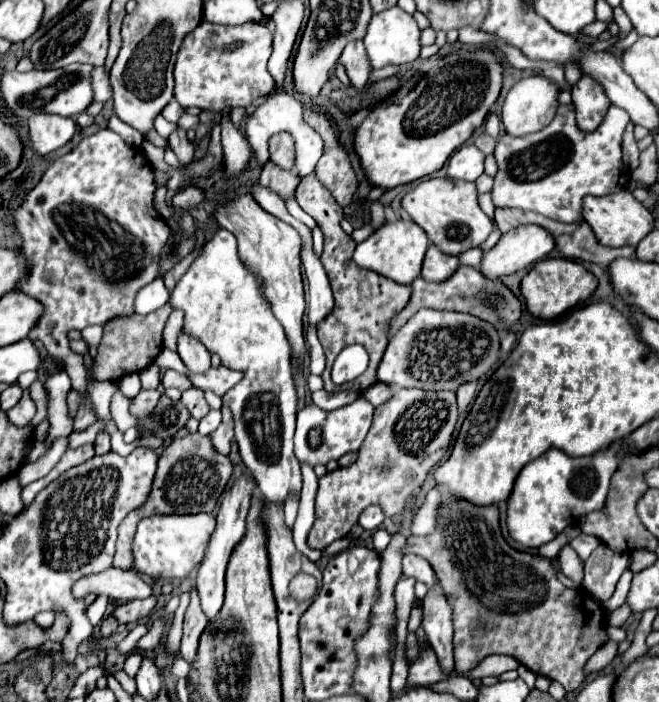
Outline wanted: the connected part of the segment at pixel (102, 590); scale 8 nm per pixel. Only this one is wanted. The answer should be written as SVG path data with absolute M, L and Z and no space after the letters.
M105 570L101 574L87 576L79 580L73 588L75 596L85 594L97 594L97 596L109 596L113 602L129 602L135 598L147 598L151 596L151 586L133 570Z

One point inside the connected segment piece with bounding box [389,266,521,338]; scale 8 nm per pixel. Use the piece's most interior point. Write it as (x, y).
(467, 291)

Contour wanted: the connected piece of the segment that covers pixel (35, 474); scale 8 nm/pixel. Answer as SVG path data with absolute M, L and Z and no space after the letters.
M57 438L57 440L53 442L53 446L49 448L47 456L39 458L35 464L25 464L25 468L21 468L21 470L17 472L19 484L21 484L21 486L27 486L27 484L31 484L31 482L43 478L43 476L59 462L59 458L63 456L65 450L67 450L67 438Z

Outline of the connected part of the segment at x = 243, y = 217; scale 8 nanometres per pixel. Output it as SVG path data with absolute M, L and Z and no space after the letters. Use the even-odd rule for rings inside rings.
M241 194L231 202L225 202L213 210L217 224L229 232L239 242L239 256L247 268L263 280L263 296L269 300L275 318L285 328L289 344L293 348L293 358L303 362L305 358L305 338L303 338L303 282L301 282L301 238L285 222L261 210L261 206L251 198L251 194Z

